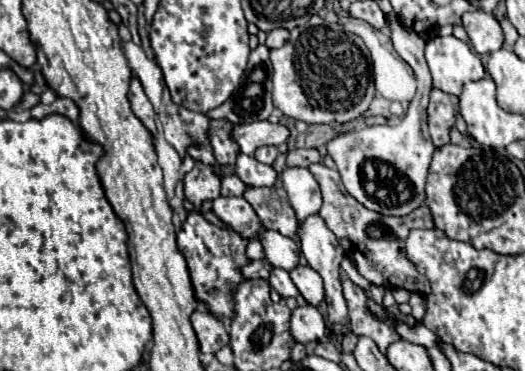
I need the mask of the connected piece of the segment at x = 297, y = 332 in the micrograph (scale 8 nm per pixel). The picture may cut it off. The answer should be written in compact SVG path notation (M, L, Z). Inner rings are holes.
M313 305L297 307L291 315L291 335L299 343L319 341L325 335L323 315Z

